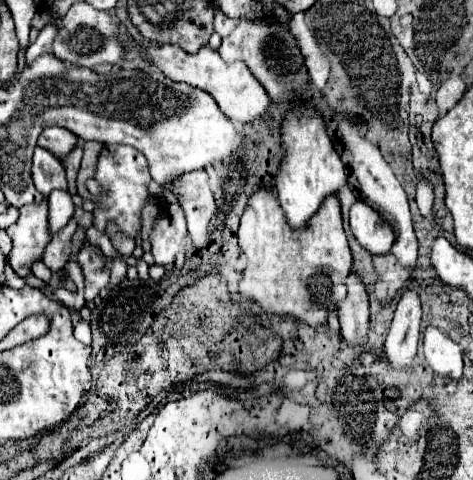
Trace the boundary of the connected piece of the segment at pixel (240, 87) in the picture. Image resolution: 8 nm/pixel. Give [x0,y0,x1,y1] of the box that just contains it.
[118,29,270,123]

